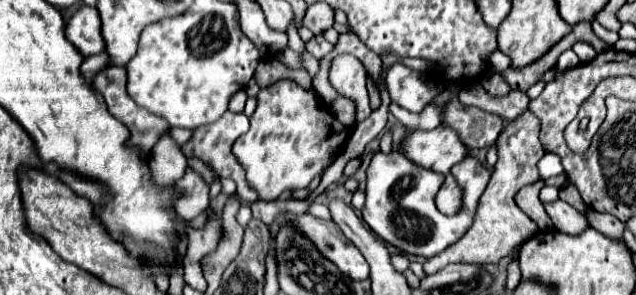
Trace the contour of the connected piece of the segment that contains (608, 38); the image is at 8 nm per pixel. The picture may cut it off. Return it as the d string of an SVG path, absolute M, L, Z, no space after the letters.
M597 20L593 22L593 30L595 30L595 34L597 34L605 44L609 44L609 46L615 46L615 42L619 40L619 34L617 32L609 32L609 30L603 28Z

